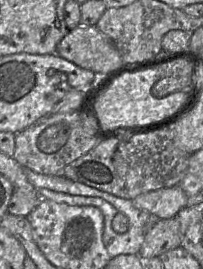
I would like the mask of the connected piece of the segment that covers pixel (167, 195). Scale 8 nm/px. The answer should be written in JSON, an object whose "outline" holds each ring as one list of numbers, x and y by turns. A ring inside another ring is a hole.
{"outline":[[178,186,150,191,132,199,133,205,155,215,159,220,171,219,187,207,187,195]]}

